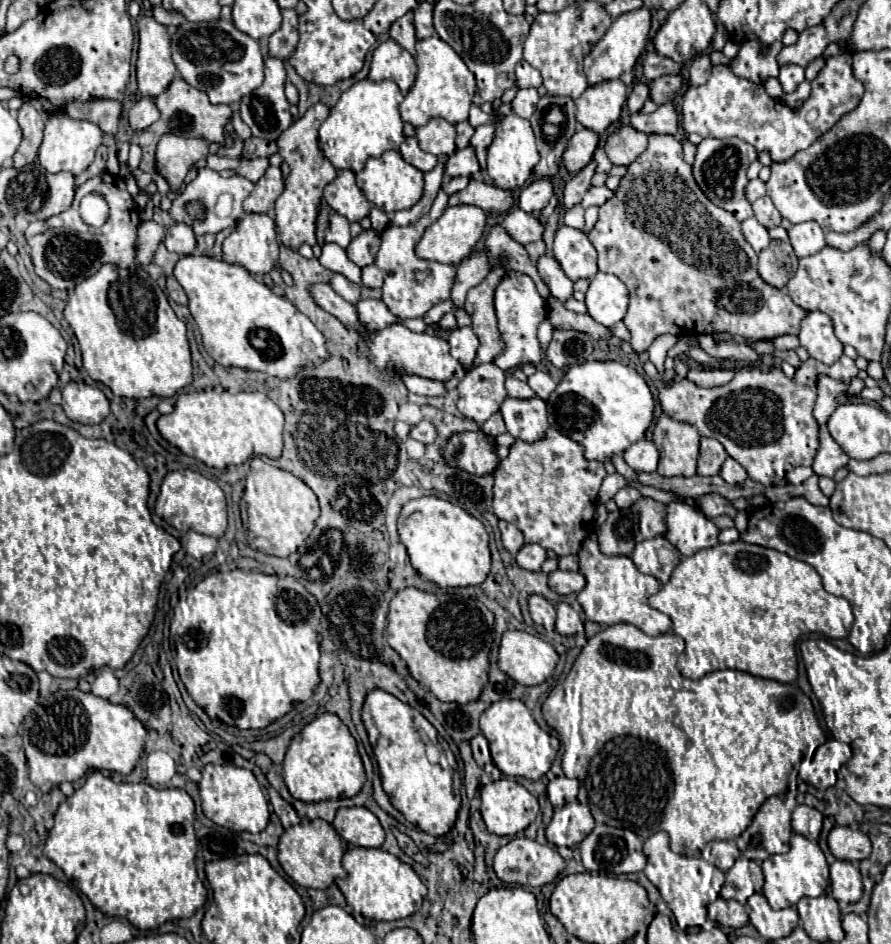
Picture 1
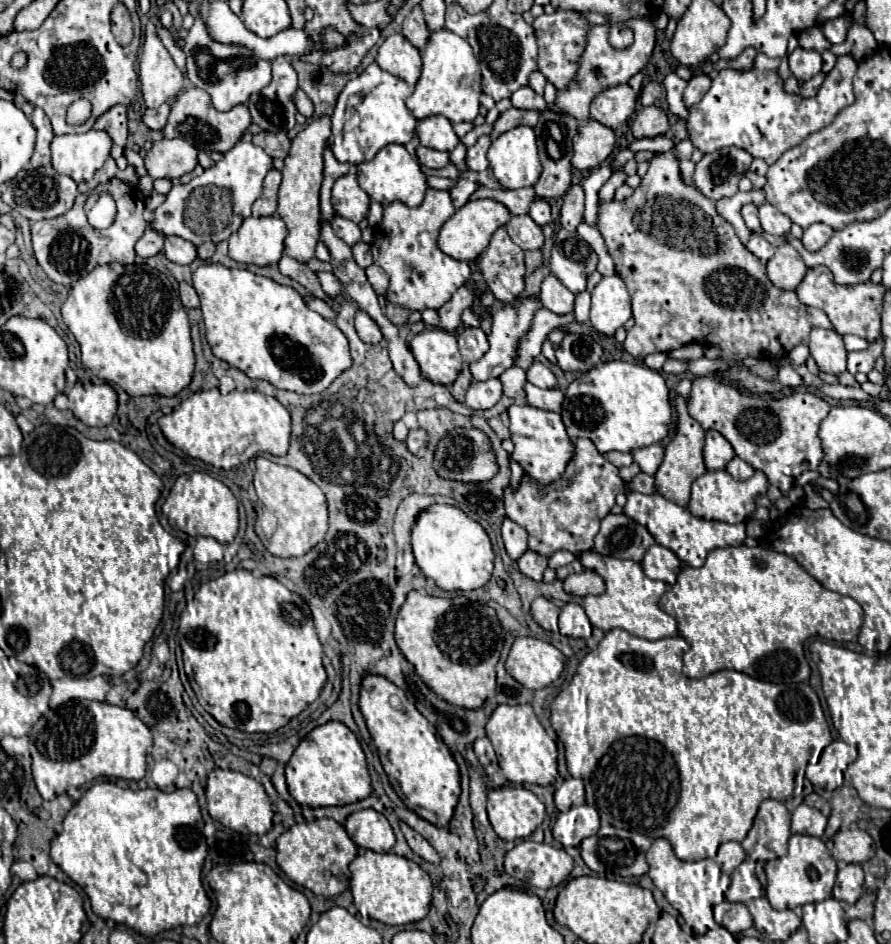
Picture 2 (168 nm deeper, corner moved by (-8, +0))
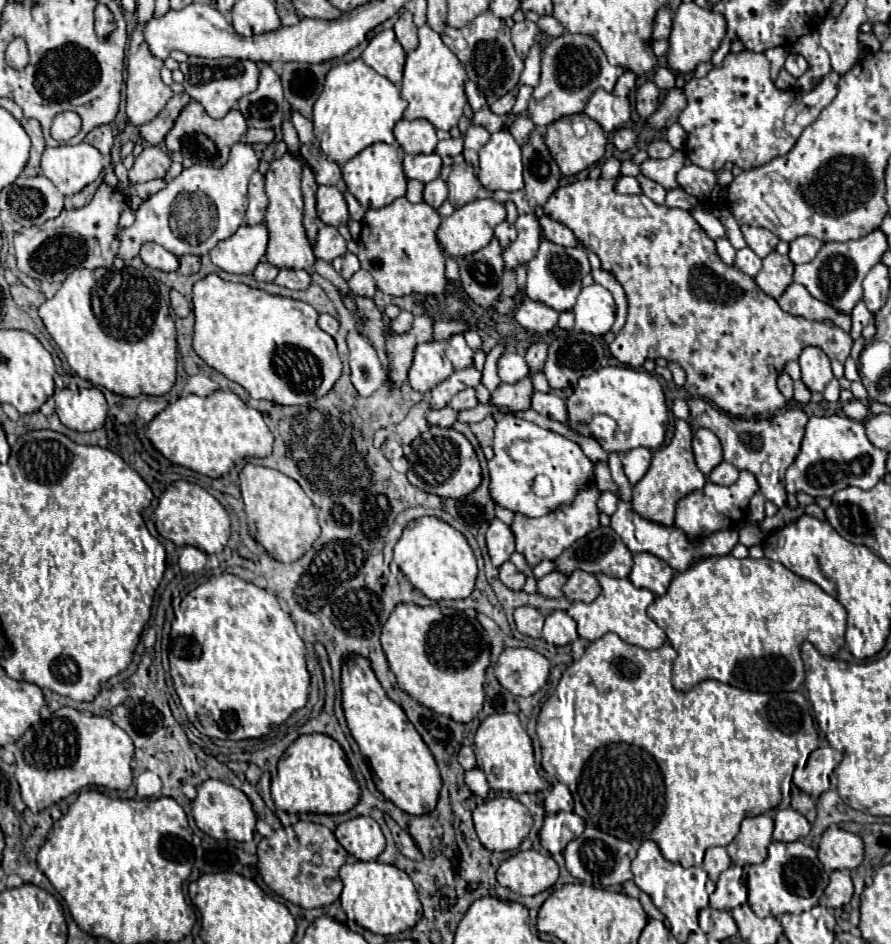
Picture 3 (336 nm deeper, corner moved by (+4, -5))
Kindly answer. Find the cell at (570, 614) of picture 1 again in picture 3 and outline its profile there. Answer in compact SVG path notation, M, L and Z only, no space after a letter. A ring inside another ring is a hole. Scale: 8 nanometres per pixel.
M552 611L546 617L542 637L552 645L568 645L578 639L576 621L566 611Z

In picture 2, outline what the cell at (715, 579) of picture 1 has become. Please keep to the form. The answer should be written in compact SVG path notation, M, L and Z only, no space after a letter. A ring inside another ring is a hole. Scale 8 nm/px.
M762 546L716 548L708 554L704 566L682 568L678 582L660 598L660 608L678 622L680 636L690 644L690 650L684 654L684 674L688 678L704 678L718 670L736 670L774 684L806 682L810 666L804 658L804 640L820 636L834 642L850 642L858 636L864 616L856 600L822 588L794 558Z

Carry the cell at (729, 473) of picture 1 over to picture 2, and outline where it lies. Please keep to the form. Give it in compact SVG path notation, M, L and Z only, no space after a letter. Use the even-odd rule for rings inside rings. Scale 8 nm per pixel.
M734 456L728 466L726 466L726 472L730 472L736 480L748 480L752 474L754 474L754 468L750 464L746 464L744 460L740 460L738 456Z

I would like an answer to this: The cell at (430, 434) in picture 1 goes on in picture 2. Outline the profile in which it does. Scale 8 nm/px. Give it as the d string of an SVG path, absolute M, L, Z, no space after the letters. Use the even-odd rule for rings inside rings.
M422 428L410 430L410 434L408 434L408 438L406 438L406 446L408 446L408 450L410 450L412 454L416 454L422 446L426 446L426 442L428 442L428 434L426 434Z

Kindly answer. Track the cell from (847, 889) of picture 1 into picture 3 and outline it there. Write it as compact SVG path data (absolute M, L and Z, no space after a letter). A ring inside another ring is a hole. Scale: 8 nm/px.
M832 871L822 903L830 909L838 909L838 907L844 907L850 903L852 893L854 893L854 887L852 887L850 873L848 871Z

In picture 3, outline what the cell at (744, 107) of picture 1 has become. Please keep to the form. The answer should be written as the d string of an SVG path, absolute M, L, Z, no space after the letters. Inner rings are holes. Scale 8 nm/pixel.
M728 53L722 67L712 67L706 77L692 77L684 85L688 105L678 117L678 123L688 133L684 153L694 165L704 169L722 169L726 161L744 171L756 169L794 147L804 127L812 125L820 111L836 97L838 81L840 75L830 71L812 91L790 91L786 97L786 91L782 93L770 81L770 61L764 53ZM786 105L792 108L786 111ZM738 147L748 151L738 151Z

